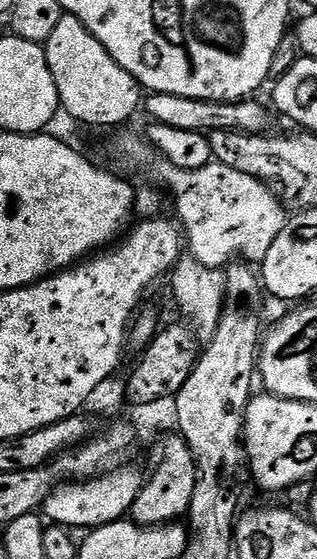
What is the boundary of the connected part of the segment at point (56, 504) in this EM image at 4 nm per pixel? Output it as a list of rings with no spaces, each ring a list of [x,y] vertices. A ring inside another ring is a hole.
[[[118,465],[106,471],[104,475],[87,479],[83,483],[62,483],[54,487],[53,492],[45,498],[43,504],[44,518],[50,524],[66,529],[74,529],[73,527],[92,529],[126,518],[133,510],[133,502],[135,497],[139,497],[146,476],[141,475],[137,467],[125,466]]]

